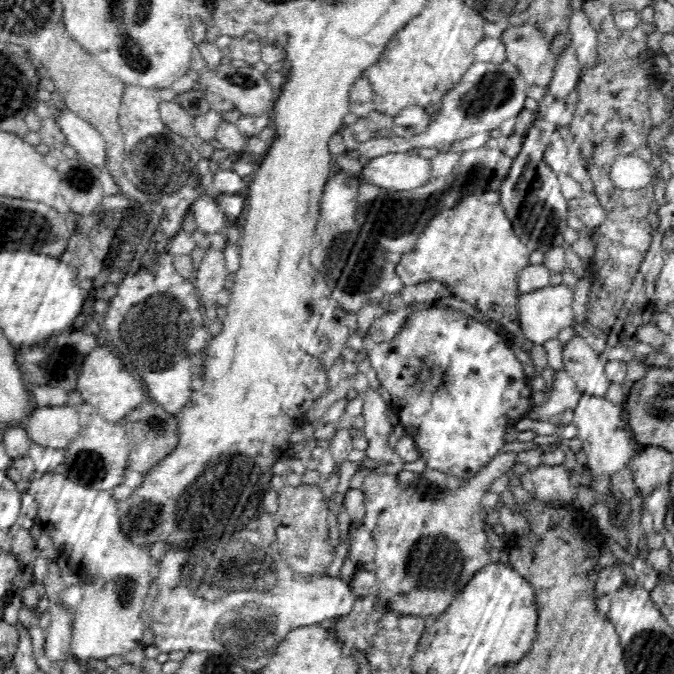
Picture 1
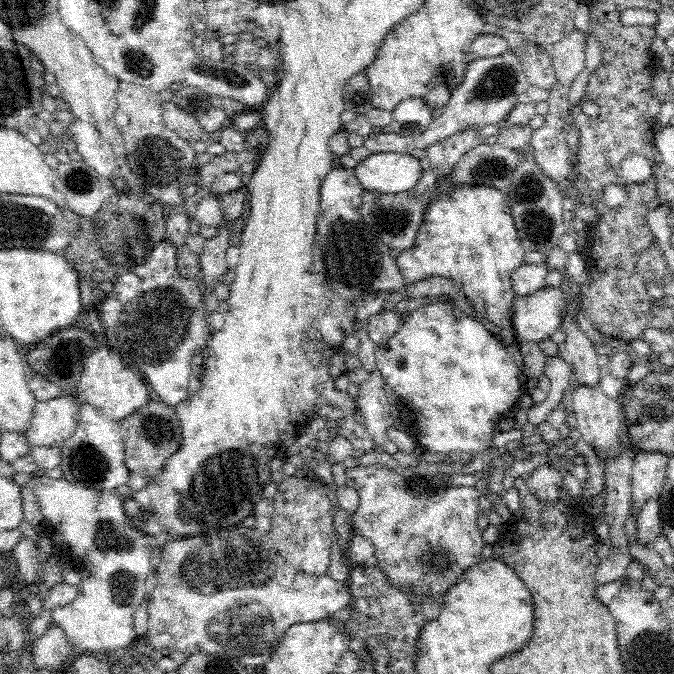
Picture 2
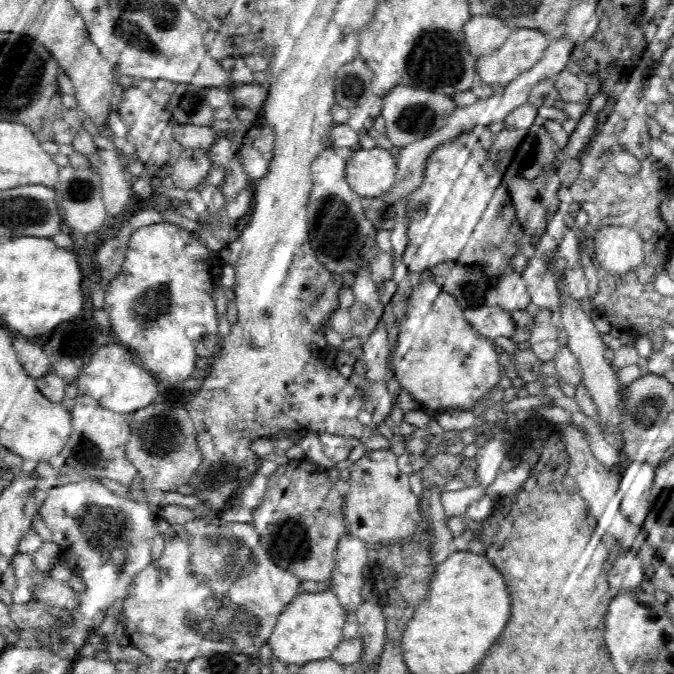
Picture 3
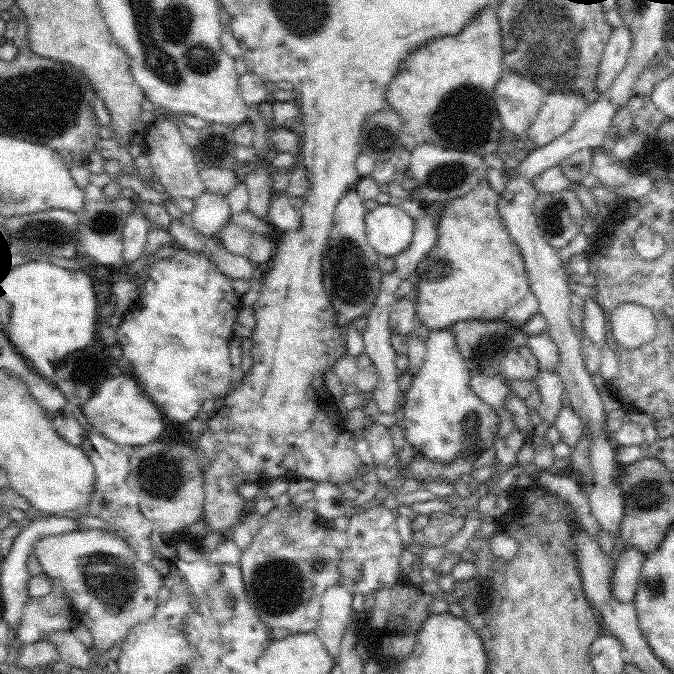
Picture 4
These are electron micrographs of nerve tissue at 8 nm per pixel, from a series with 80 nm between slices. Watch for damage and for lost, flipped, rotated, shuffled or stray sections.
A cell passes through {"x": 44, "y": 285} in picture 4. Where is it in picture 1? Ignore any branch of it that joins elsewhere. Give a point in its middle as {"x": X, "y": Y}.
{"x": 33, "y": 296}

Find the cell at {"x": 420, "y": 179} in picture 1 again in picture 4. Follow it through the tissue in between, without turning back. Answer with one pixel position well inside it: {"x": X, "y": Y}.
{"x": 390, "y": 229}

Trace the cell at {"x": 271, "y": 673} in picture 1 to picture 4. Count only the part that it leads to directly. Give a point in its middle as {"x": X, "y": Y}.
{"x": 289, "y": 671}

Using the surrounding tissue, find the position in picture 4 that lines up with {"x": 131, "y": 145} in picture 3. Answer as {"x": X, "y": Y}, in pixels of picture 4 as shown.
{"x": 157, "y": 181}

